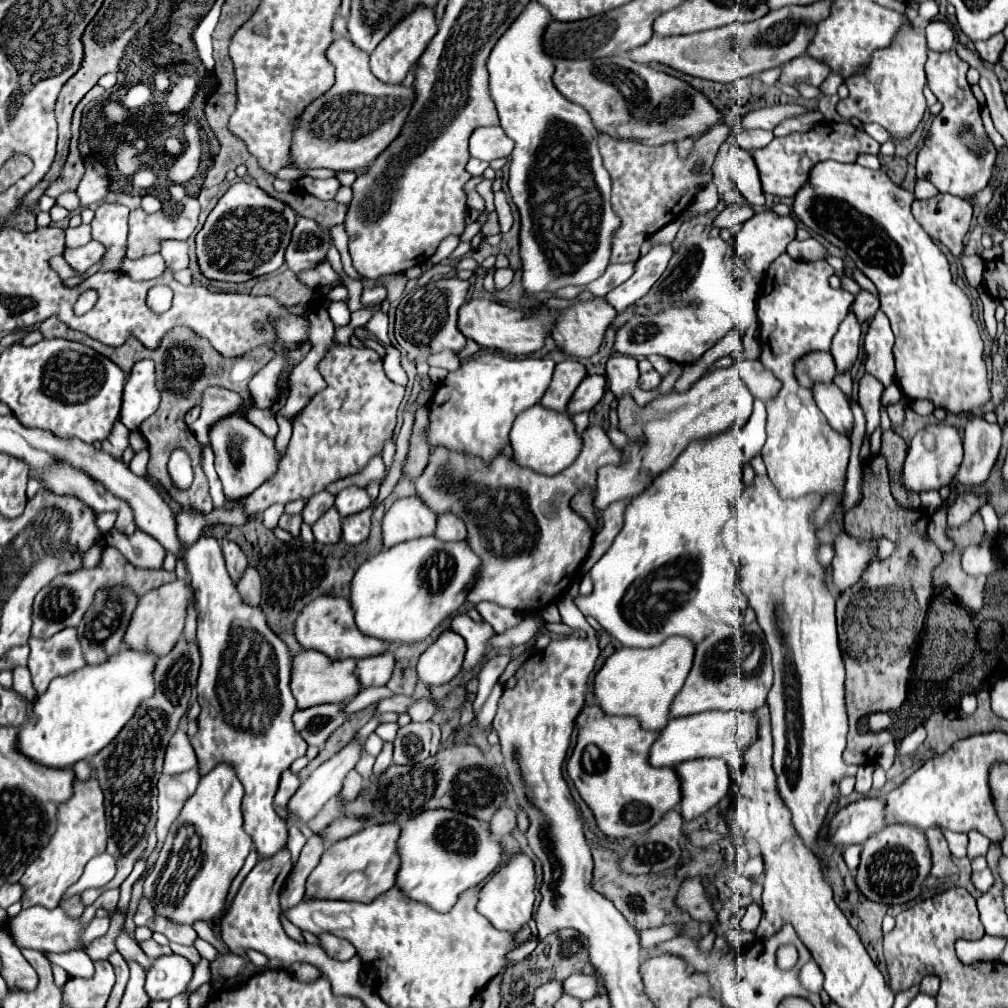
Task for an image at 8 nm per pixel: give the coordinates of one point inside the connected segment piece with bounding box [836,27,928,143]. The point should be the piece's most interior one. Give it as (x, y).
(889, 91)

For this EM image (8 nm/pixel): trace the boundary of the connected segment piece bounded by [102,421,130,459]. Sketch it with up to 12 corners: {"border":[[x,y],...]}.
{"border":[[120,421],[114,425],[102,451],[122,459],[130,431]]}

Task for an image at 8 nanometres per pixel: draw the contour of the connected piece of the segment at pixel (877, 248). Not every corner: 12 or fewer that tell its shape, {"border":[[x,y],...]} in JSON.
{"border":[[820,161],[792,211],[876,285],[910,399],[990,399],[970,299],[880,169]]}

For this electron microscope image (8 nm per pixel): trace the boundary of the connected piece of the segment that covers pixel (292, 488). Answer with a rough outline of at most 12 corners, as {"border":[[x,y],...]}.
{"border":[[336,345],[278,473],[244,499],[310,499],[394,433],[404,387]]}

